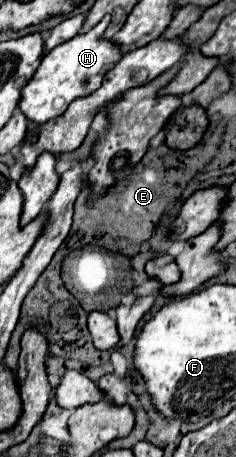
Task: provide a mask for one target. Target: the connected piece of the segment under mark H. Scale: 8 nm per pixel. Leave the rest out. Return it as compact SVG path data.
M104 16L86 34L78 34L72 40L62 42L60 46L44 54L40 68L36 70L32 80L24 86L22 100L18 104L18 108L28 116L28 120L44 124L52 118L58 118L66 112L70 102L74 102L76 98L90 96L102 86L102 78L116 66L116 60L124 56L122 46L118 42L114 42L112 38L104 38L110 20L112 16Z

